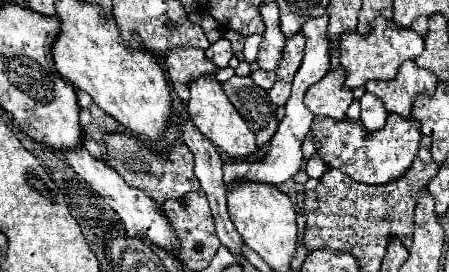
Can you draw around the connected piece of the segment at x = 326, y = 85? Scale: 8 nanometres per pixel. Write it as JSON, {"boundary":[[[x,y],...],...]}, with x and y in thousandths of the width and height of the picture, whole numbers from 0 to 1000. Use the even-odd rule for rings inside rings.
{"boundary":[[[735,257],[717,294],[695,309],[677,353],[682,397],[704,426],[735,426],[744,441],[766,441],[771,404],[784,382],[784,338],[762,331],[766,257]]]}

